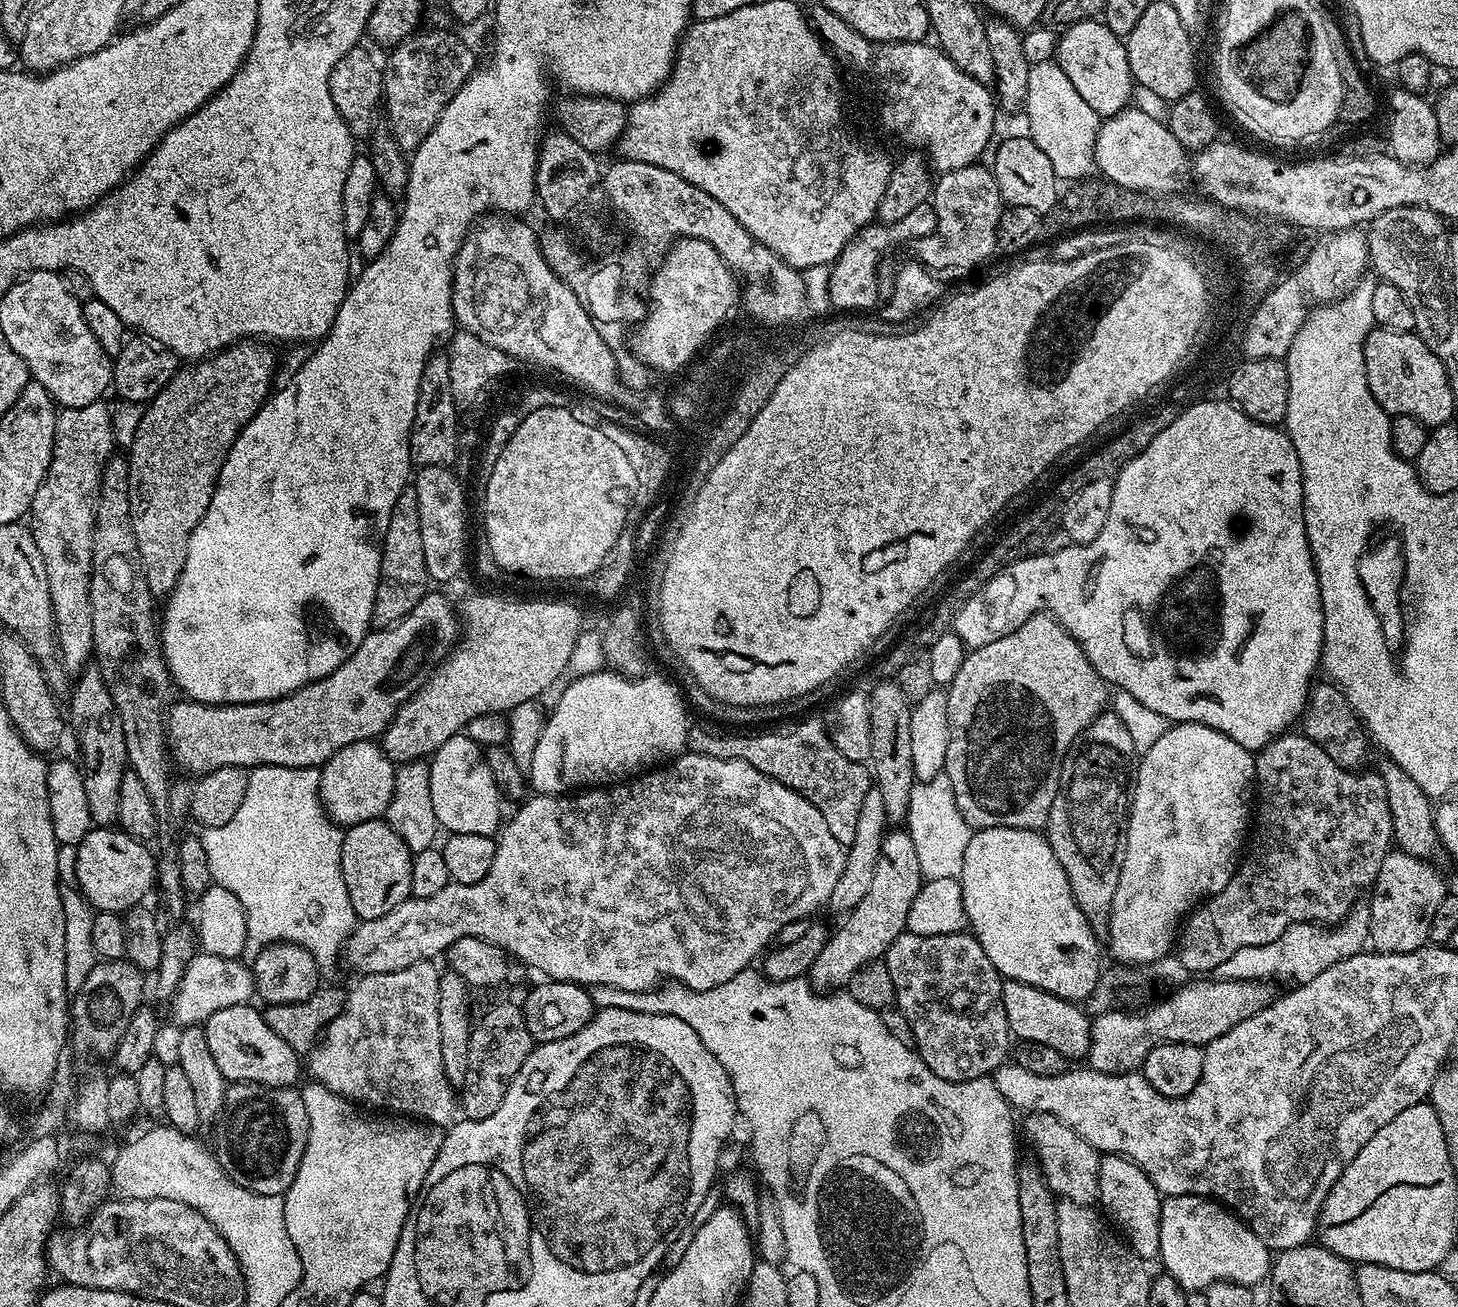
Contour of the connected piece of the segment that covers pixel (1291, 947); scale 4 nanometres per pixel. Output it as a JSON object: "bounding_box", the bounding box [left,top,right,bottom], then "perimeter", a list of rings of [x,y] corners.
{"bounding_box":[1215,902,1370,982],"perimeter":[[[1360,902],[1344,920],[1327,930],[1314,924],[1291,924],[1274,942],[1266,942],[1262,946],[1242,946],[1242,950],[1230,954],[1230,958],[1216,968],[1215,975],[1222,980],[1297,976],[1295,979],[1303,982],[1322,974],[1322,970],[1334,966],[1334,962],[1342,962],[1365,951],[1369,930],[1370,910],[1367,903]]]}

